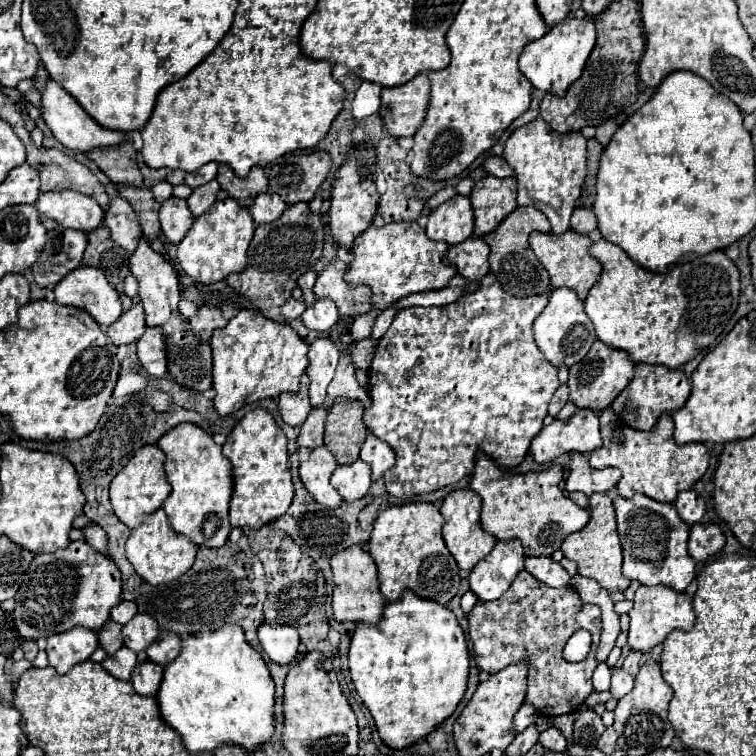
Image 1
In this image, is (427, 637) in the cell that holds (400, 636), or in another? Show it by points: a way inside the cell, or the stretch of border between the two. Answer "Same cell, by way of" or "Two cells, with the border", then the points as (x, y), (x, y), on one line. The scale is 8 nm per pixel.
Same cell, by way of (413, 634)

